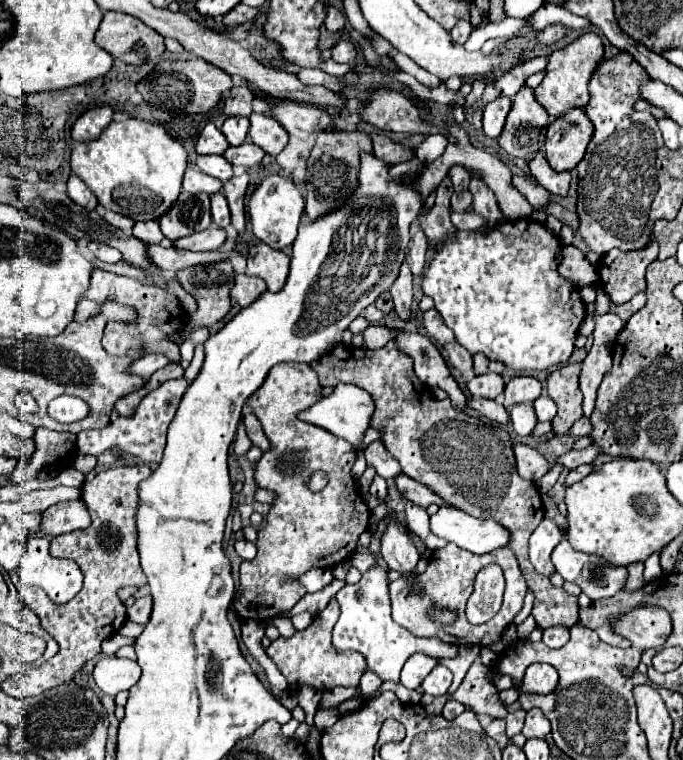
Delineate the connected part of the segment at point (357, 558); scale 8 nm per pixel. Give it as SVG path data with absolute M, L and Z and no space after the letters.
M354 553L351 557L351 561L354 567L356 567L361 573L369 570L376 563L375 558L370 553Z

